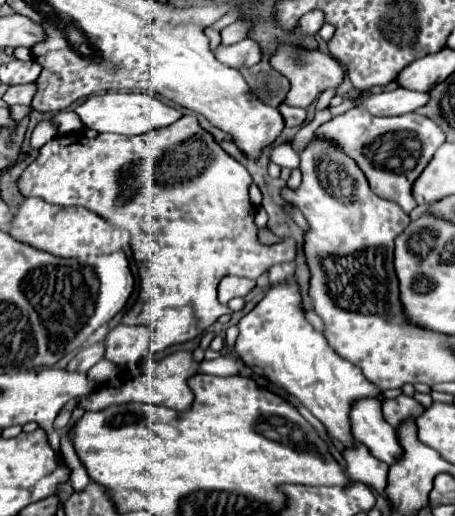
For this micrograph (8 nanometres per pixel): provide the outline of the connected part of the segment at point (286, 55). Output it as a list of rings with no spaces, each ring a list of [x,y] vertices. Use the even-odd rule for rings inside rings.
[[[281,43],[277,51],[269,57],[269,63],[273,69],[277,69],[283,77],[289,79],[291,89],[285,101],[295,107],[309,107],[323,91],[331,87],[339,87],[345,77],[341,63],[335,61],[329,53],[323,53],[321,49],[303,49],[295,43]]]

